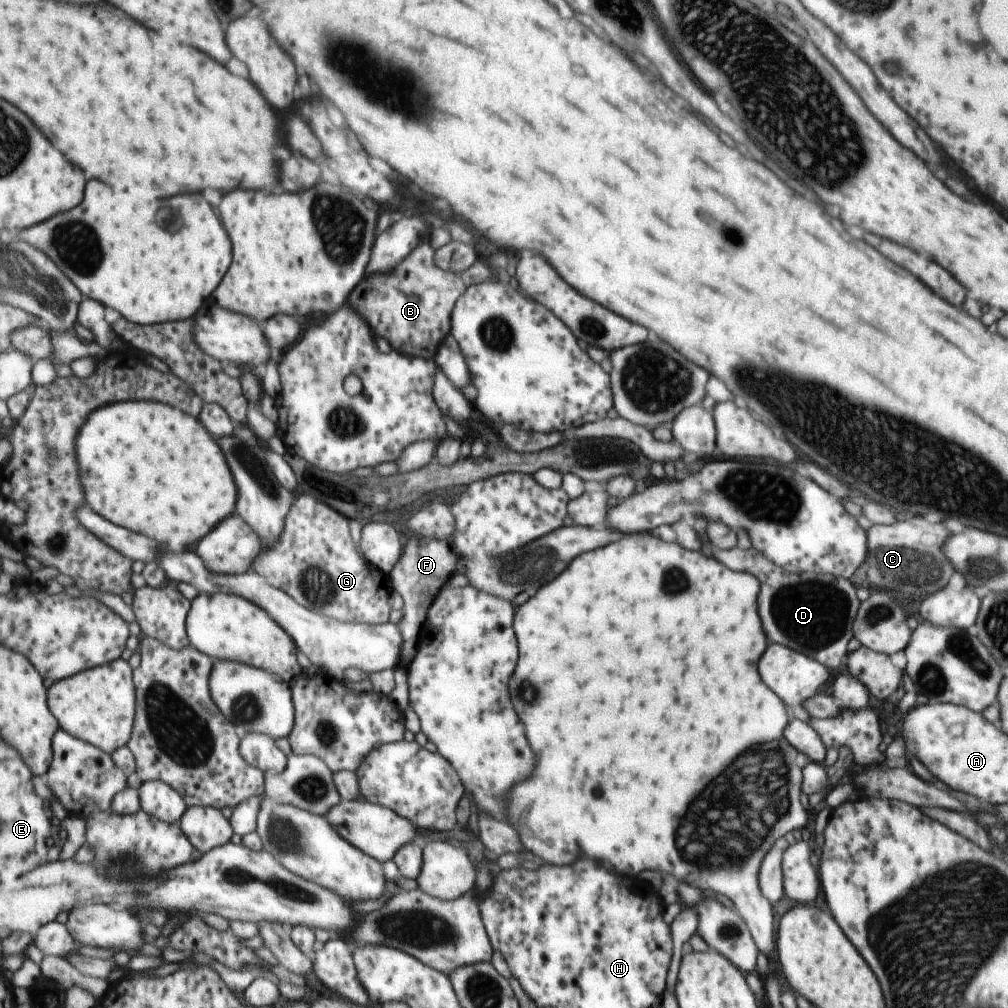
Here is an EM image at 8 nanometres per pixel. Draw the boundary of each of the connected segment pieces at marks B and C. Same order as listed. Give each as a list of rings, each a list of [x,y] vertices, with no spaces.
[[[423,242],[411,252],[409,258],[405,258],[403,262],[399,262],[399,266],[391,270],[391,276],[387,272],[375,274],[375,278],[363,278],[363,282],[349,298],[355,310],[359,310],[361,318],[367,318],[369,326],[375,328],[375,334],[391,342],[393,350],[431,360],[435,358],[441,338],[451,336],[449,328],[455,300],[475,282],[483,282],[489,276],[489,268],[481,262],[475,262],[471,268],[461,272],[445,272],[433,263],[433,253],[433,248]]]
[[[921,516],[895,520],[895,524],[873,526],[867,530],[867,542],[871,550],[868,582],[871,586],[883,586],[883,590],[897,590],[907,598],[923,598],[923,594],[934,594],[943,590],[951,578],[955,578],[955,566],[943,554],[943,542],[950,532],[939,522],[925,522]]]

